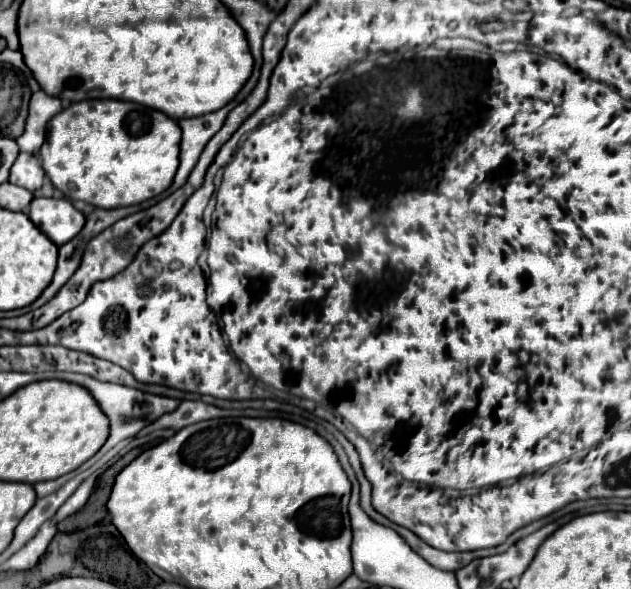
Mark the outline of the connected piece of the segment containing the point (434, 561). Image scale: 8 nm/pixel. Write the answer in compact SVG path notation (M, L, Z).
M393 526L395 532L399 532L405 542L421 556L425 558L431 566L439 568L439 570L449 570L449 572L455 572L457 568L463 568L465 564L469 564L471 560L475 558L485 558L485 556L491 556L491 554L501 554L507 550L509 544L503 544L503 546L497 546L497 548L489 548L489 550L475 550L475 552L443 552L443 550L437 550L429 544L425 544L421 538L417 538L411 530L403 528L403 526Z

